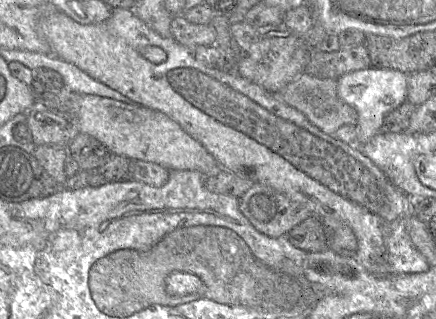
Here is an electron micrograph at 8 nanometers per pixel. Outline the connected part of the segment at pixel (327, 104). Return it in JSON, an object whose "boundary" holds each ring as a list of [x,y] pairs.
{"boundary":[[[305,71],[290,82],[280,93],[279,99],[301,112],[320,131],[333,135],[345,125],[356,125],[358,113],[351,105],[342,100],[337,91],[337,79],[317,78]]]}

